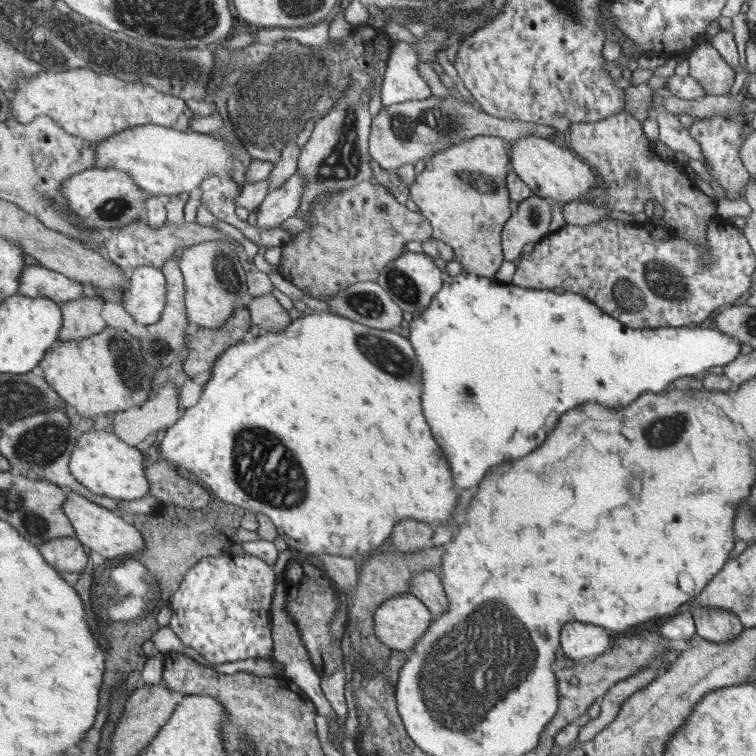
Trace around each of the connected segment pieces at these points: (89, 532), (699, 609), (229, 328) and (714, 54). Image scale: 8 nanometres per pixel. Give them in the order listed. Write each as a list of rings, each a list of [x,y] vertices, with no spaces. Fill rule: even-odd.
[[[67,490],[67,502],[63,504],[63,511],[71,520],[70,524],[73,524],[78,540],[98,552],[100,556],[116,559],[132,558],[132,554],[142,554],[145,549],[142,534],[134,528],[129,519],[122,518],[114,510],[111,511],[97,503],[90,502],[76,491]]]
[[[694,605],[689,607],[697,635],[711,642],[734,640],[744,629],[740,619],[729,610]]]
[[[238,306],[222,327],[201,328],[190,344],[190,353],[183,365],[194,384],[206,385],[215,360],[231,346],[238,344],[250,329],[250,312]]]
[[[698,44],[687,56],[689,76],[694,77],[705,90],[705,95],[726,94],[732,88],[735,70],[711,44]]]

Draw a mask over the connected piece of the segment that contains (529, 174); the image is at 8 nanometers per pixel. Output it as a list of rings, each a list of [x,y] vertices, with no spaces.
[[[527,136],[512,141],[511,152],[513,156],[514,172],[530,187],[534,195],[550,200],[562,200],[568,203],[580,201],[582,196],[588,196],[596,190],[597,174],[589,164],[586,164],[572,150],[556,146],[548,139],[537,136]]]

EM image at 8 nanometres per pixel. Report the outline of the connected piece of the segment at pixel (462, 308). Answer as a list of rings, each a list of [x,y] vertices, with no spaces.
[[[465,271],[458,276],[445,276],[441,291],[434,296],[426,311],[422,311],[418,315],[420,315],[418,318],[412,318],[408,330],[412,347],[418,350],[418,360],[422,360],[421,397],[426,397],[426,416],[430,416],[427,423],[430,424],[431,431],[435,439],[438,440],[447,458],[449,468],[455,476],[456,490],[477,488],[480,483],[487,480],[491,468],[506,462],[506,460],[530,454],[554,430],[554,426],[558,424],[564,410],[572,410],[584,402],[598,402],[598,404],[616,408],[630,404],[632,400],[636,400],[642,394],[661,394],[666,390],[668,384],[673,384],[674,380],[678,380],[678,378],[697,376],[712,366],[726,366],[740,355],[741,346],[738,339],[718,330],[712,330],[712,328],[684,326],[681,328],[632,329],[624,326],[612,316],[604,314],[596,304],[583,295],[568,291],[564,294],[554,294],[550,290],[538,291],[518,287],[512,283],[500,285],[493,278],[475,276]]]

